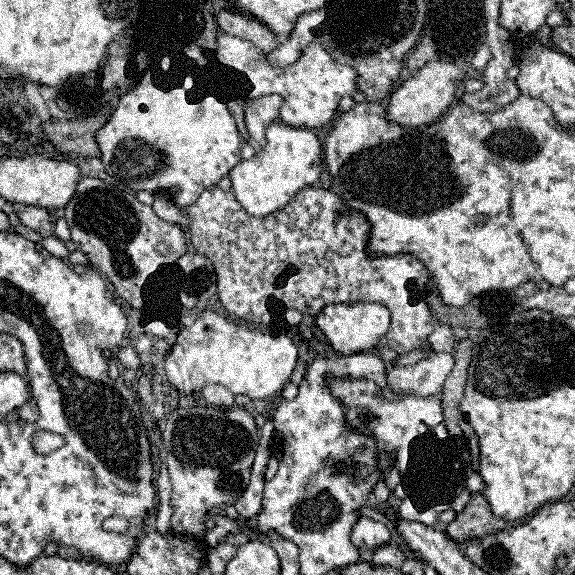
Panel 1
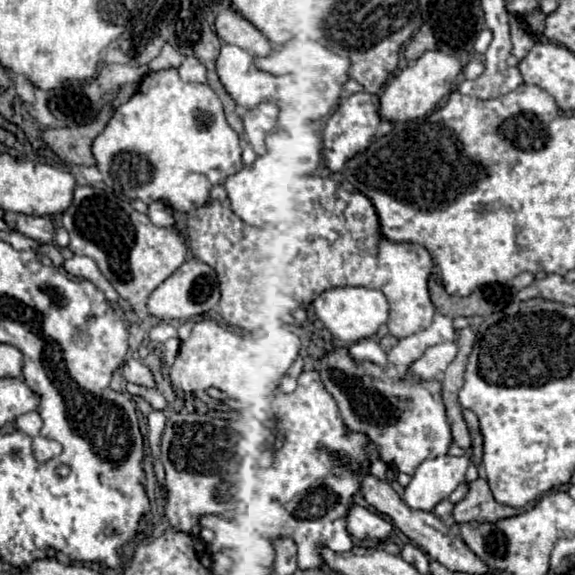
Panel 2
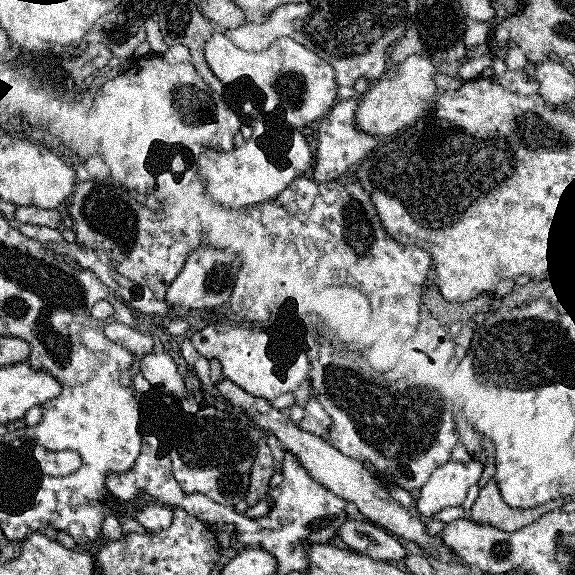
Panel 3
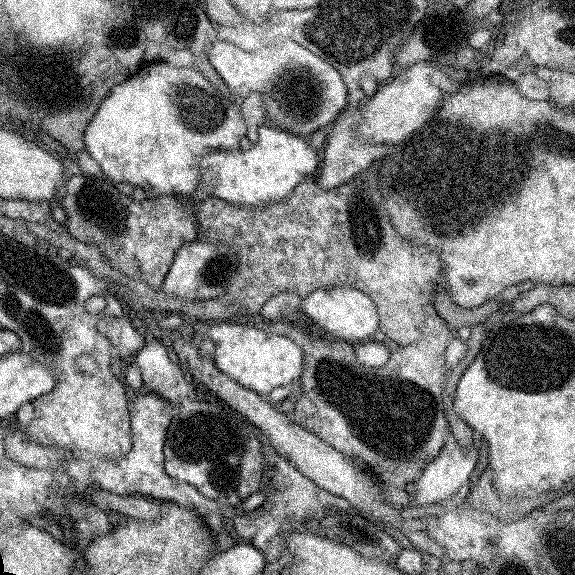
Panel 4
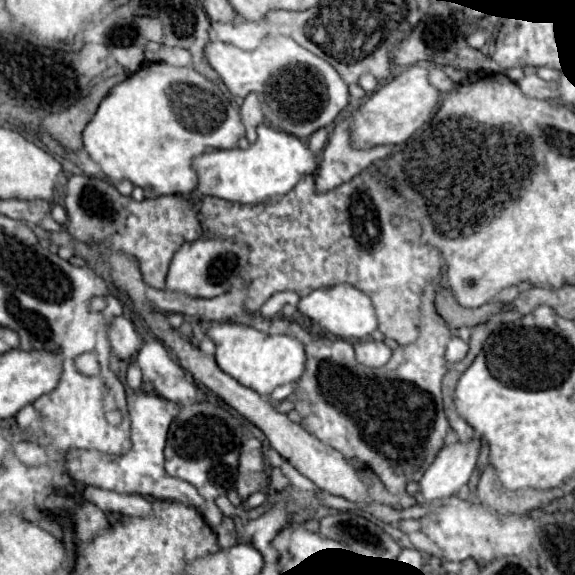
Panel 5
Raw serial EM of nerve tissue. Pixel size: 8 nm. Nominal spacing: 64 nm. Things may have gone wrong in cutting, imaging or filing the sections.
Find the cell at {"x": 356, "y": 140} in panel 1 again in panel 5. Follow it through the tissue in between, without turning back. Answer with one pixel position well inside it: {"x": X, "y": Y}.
{"x": 340, "y": 162}

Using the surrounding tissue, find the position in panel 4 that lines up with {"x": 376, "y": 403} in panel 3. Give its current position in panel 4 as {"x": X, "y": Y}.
{"x": 368, "y": 398}

